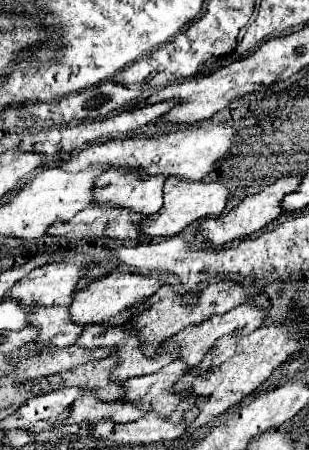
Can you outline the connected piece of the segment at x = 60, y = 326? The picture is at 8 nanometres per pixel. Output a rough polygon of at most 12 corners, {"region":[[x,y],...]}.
{"region":[[66,305],[40,307],[30,325],[40,329],[38,349],[72,345],[84,325]]}

